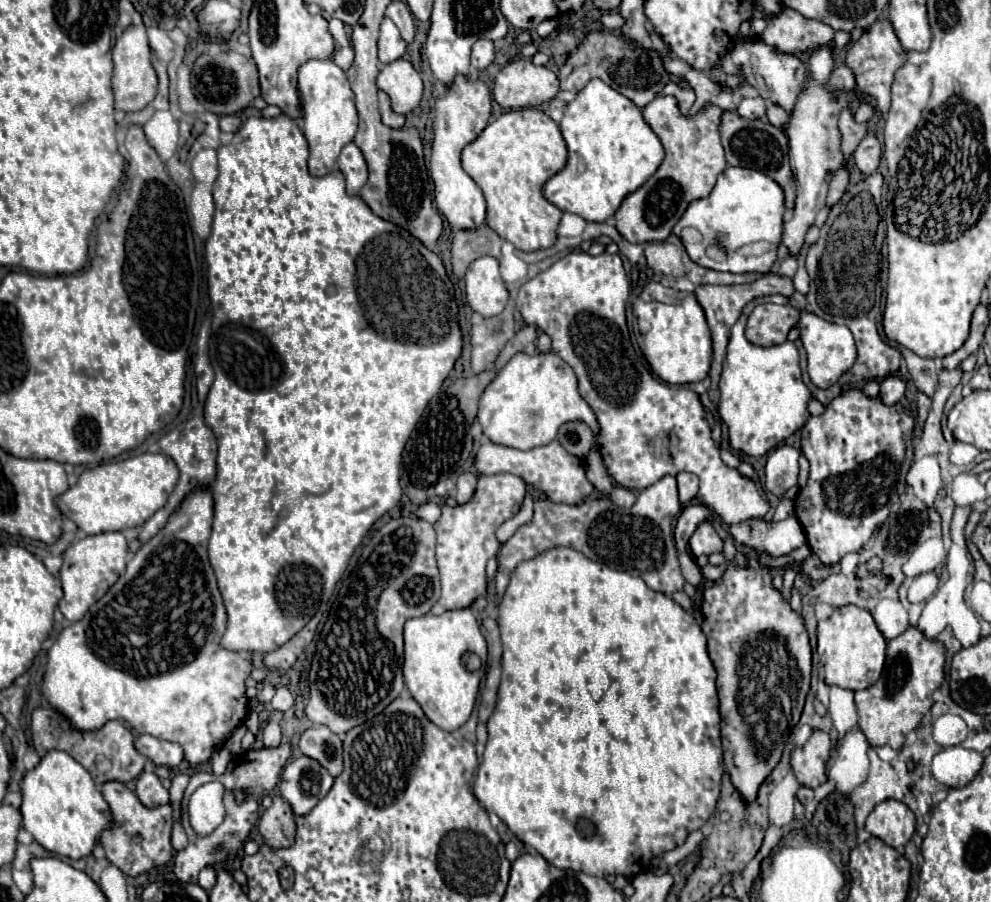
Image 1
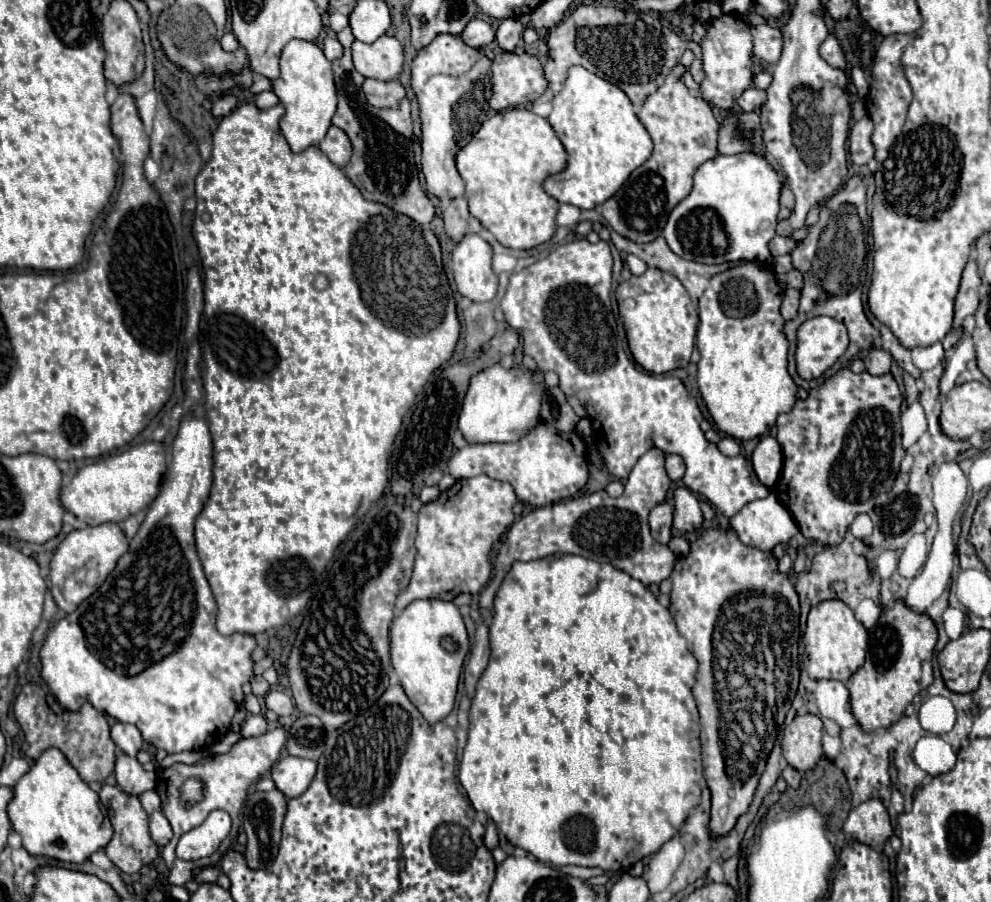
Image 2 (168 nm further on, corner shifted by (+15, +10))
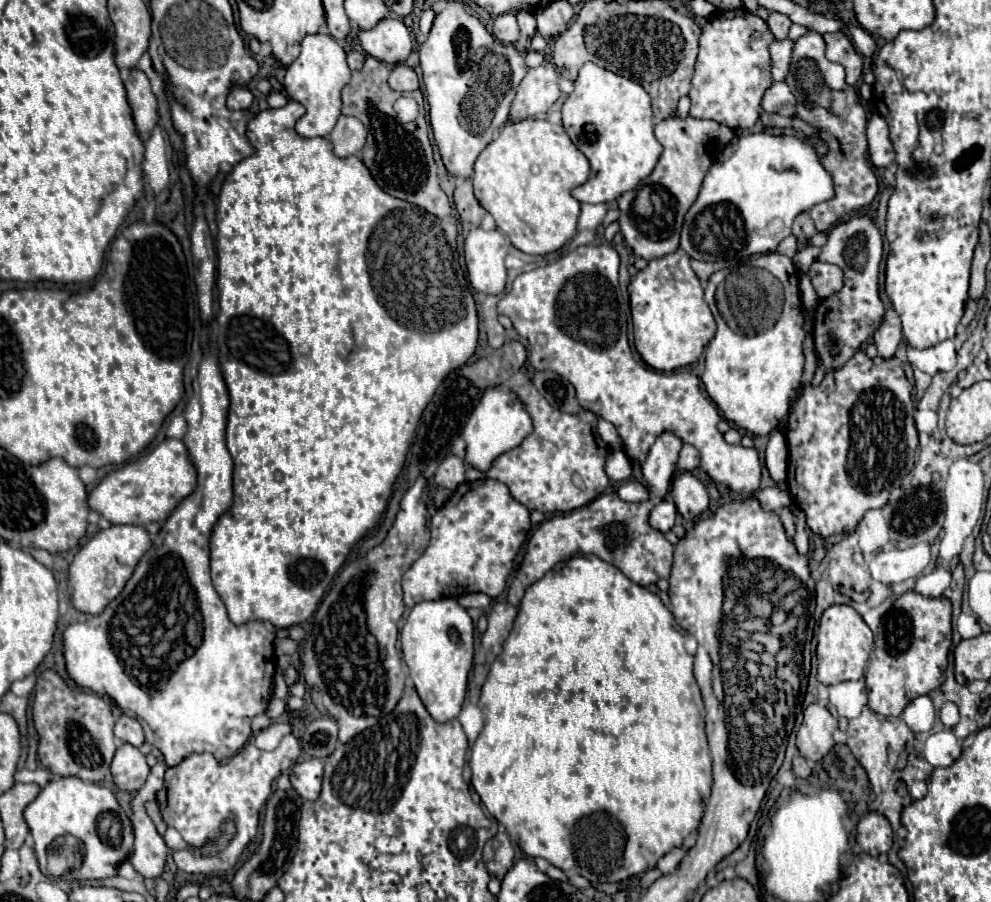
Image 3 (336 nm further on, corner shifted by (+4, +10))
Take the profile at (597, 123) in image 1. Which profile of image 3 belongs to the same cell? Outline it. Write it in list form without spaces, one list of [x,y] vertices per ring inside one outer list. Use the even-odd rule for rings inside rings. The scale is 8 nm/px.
[[[592,62],[584,64],[574,82],[574,92],[562,106],[562,122],[572,144],[588,158],[590,178],[572,190],[578,202],[602,204],[636,188],[656,166],[662,144],[652,132],[652,106],[648,92],[614,72]]]

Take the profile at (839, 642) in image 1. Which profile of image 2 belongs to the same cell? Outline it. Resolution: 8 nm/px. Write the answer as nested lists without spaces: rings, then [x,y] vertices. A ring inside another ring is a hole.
[[[825,600],[811,608],[803,634],[805,650],[799,655],[799,666],[807,669],[813,680],[841,680],[847,682],[853,672],[865,662],[867,652],[867,630],[853,616],[851,608],[841,600]]]

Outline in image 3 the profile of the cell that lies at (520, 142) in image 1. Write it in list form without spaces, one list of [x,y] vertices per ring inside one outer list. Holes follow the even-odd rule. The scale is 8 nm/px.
[[[526,118],[520,122],[506,122],[500,128],[496,140],[492,140],[478,156],[474,164],[474,196],[480,206],[492,214],[500,232],[504,232],[510,242],[526,254],[548,254],[564,246],[576,232],[576,220],[580,214],[580,202],[572,198],[570,190],[584,184],[590,174],[590,164],[586,156],[570,142],[564,126],[552,124],[548,120]]]

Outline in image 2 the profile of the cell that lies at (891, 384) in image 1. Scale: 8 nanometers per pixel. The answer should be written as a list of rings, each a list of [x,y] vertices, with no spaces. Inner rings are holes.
[[[873,346],[871,350],[867,350],[863,354],[863,362],[865,362],[865,368],[869,374],[873,376],[881,376],[885,372],[889,372],[889,366],[891,366],[891,354],[887,350],[883,350],[881,346]]]

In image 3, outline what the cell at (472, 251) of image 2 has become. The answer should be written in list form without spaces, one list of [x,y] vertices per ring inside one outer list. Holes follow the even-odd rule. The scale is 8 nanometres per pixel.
[[[472,228],[464,240],[464,260],[470,284],[476,292],[500,294],[506,286],[504,258],[510,240],[498,230]]]

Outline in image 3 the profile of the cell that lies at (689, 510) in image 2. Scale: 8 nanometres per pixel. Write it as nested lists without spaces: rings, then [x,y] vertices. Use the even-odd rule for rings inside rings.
[[[682,472],[682,474],[674,476],[672,498],[674,498],[678,512],[688,522],[698,520],[708,510],[708,504],[710,504],[706,486],[696,476],[692,476],[690,472]]]

